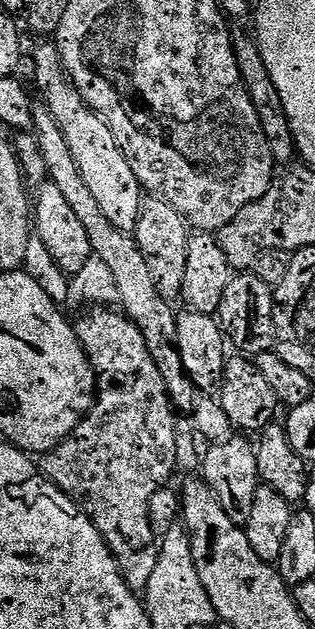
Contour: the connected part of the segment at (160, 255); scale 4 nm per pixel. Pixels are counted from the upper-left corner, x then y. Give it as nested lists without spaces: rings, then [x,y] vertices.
[[[144,197],[133,240],[141,248],[141,256],[145,256],[145,264],[149,264],[149,272],[153,275],[153,284],[157,284],[157,292],[161,292],[166,302],[174,303],[185,288],[185,268],[189,261],[191,235],[189,224],[181,212],[173,208],[173,204],[163,198]]]

